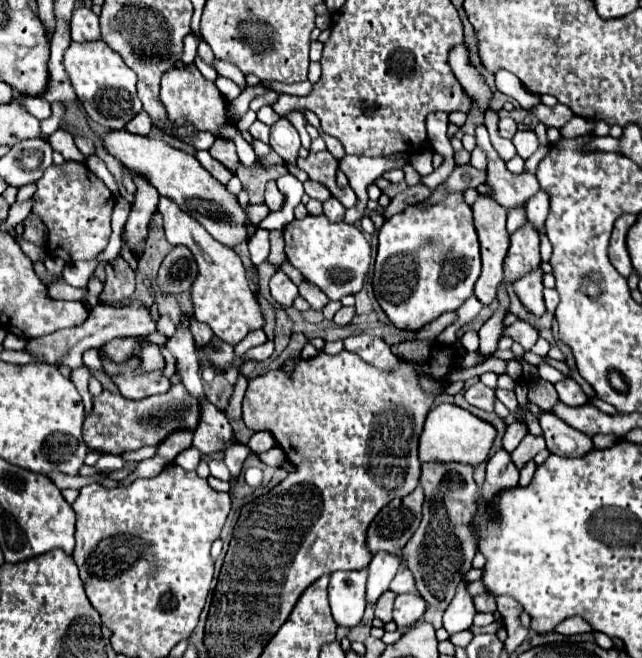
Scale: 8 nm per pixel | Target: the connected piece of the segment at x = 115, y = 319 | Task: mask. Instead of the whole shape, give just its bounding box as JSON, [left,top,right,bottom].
[27,301,155,369]

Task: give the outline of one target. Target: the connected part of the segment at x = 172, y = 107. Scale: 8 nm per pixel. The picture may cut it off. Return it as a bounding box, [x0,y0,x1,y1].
[161,63,229,137]

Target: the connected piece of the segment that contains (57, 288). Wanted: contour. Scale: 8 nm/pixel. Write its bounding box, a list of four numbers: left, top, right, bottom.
[49,281,87,301]

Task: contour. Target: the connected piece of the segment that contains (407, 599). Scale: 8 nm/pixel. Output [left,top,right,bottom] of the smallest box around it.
[393,593,427,629]

